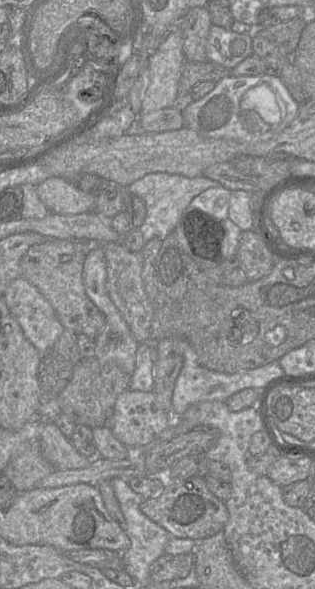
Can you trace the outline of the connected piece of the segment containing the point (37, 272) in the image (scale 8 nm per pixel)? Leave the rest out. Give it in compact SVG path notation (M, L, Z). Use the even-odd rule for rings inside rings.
M54 239L32 245L21 260L21 276L45 297L65 329L96 340L105 325L105 316L87 296L83 284L83 267L88 244L94 243Z

